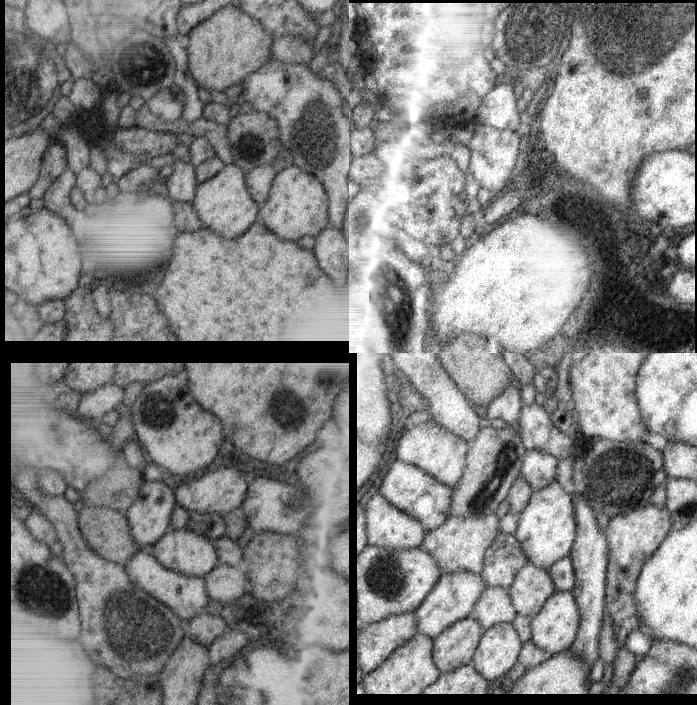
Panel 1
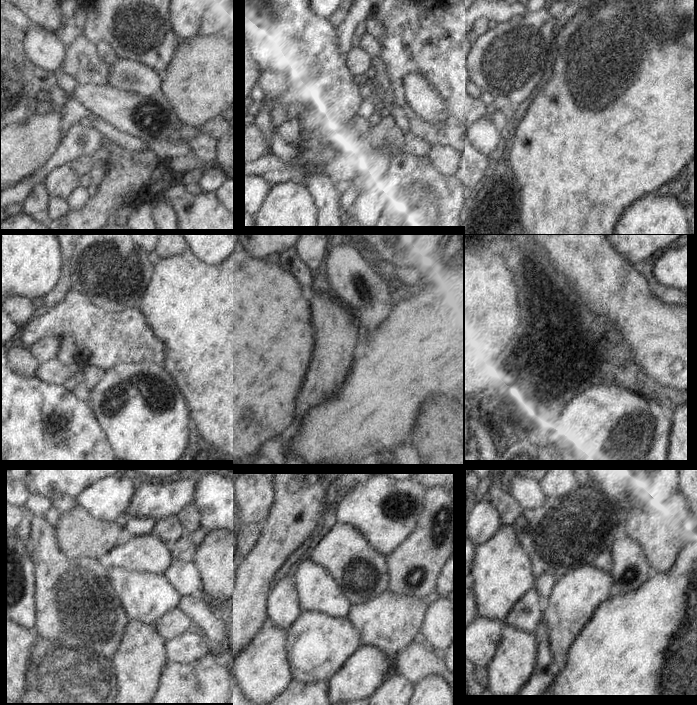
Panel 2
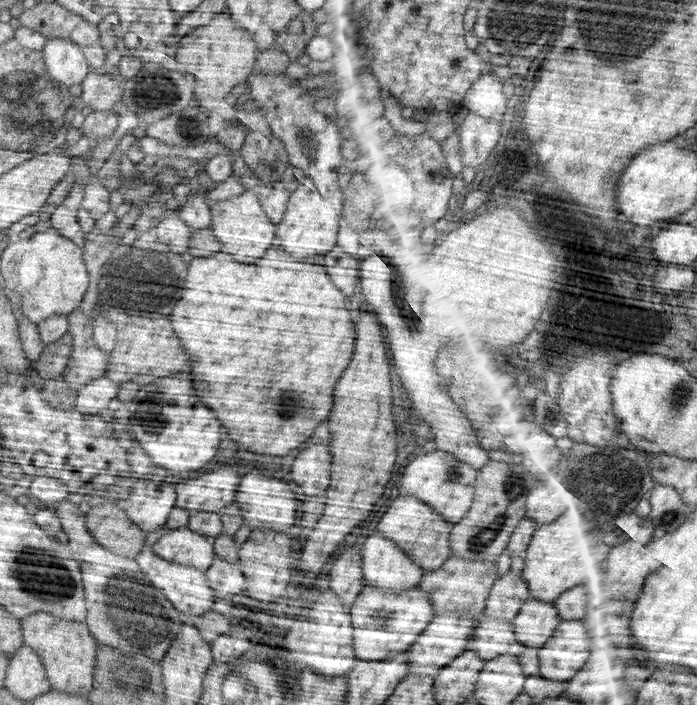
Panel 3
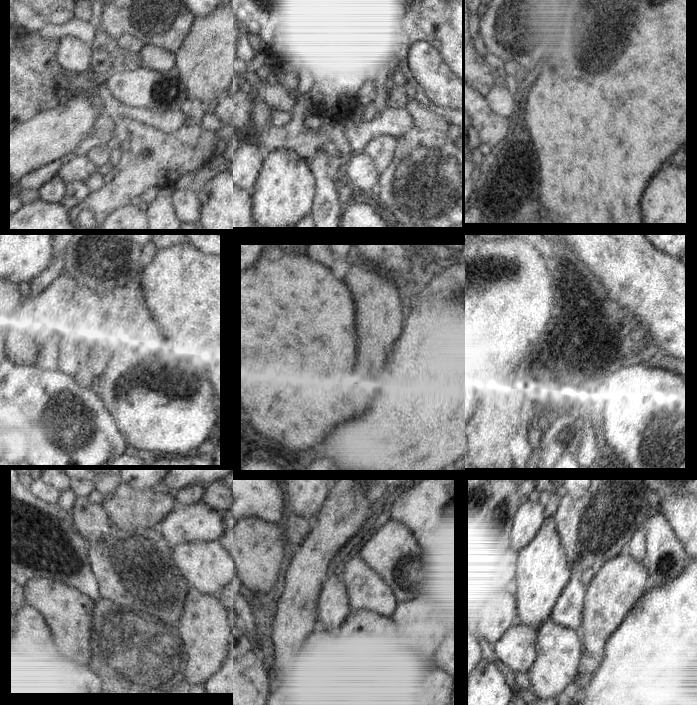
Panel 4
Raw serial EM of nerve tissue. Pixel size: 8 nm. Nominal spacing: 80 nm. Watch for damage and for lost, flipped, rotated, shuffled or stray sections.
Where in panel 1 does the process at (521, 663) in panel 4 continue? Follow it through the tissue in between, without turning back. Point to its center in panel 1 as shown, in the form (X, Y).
(531, 585)

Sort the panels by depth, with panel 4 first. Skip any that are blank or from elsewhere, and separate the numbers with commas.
4, 2, 3, 1

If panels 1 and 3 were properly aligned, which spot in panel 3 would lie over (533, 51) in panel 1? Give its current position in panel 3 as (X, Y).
(518, 38)

